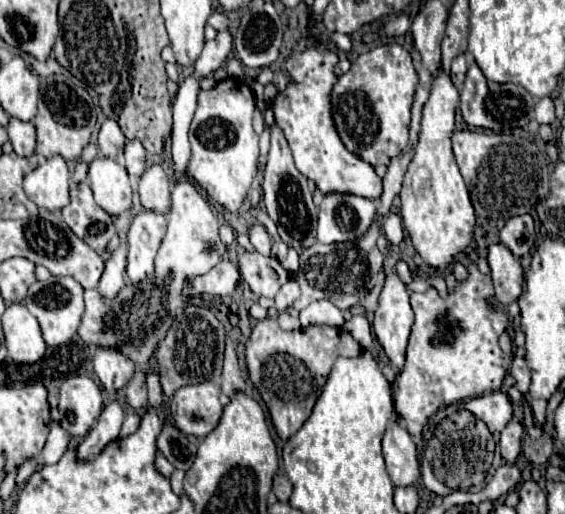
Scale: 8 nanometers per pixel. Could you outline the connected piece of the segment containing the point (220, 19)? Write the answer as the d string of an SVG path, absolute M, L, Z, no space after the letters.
M214 11L214 13L210 15L208 23L210 23L216 31L228 31L228 29L230 29L230 21L228 21L228 17L226 17L224 13L220 13L220 11Z

